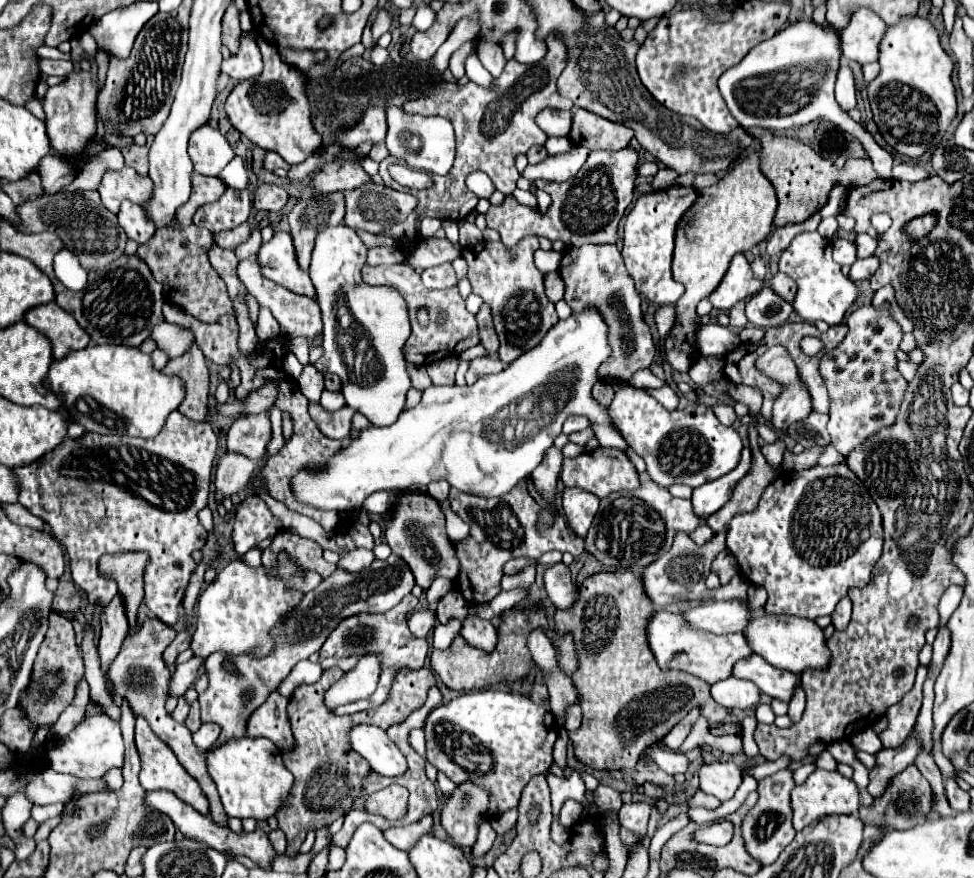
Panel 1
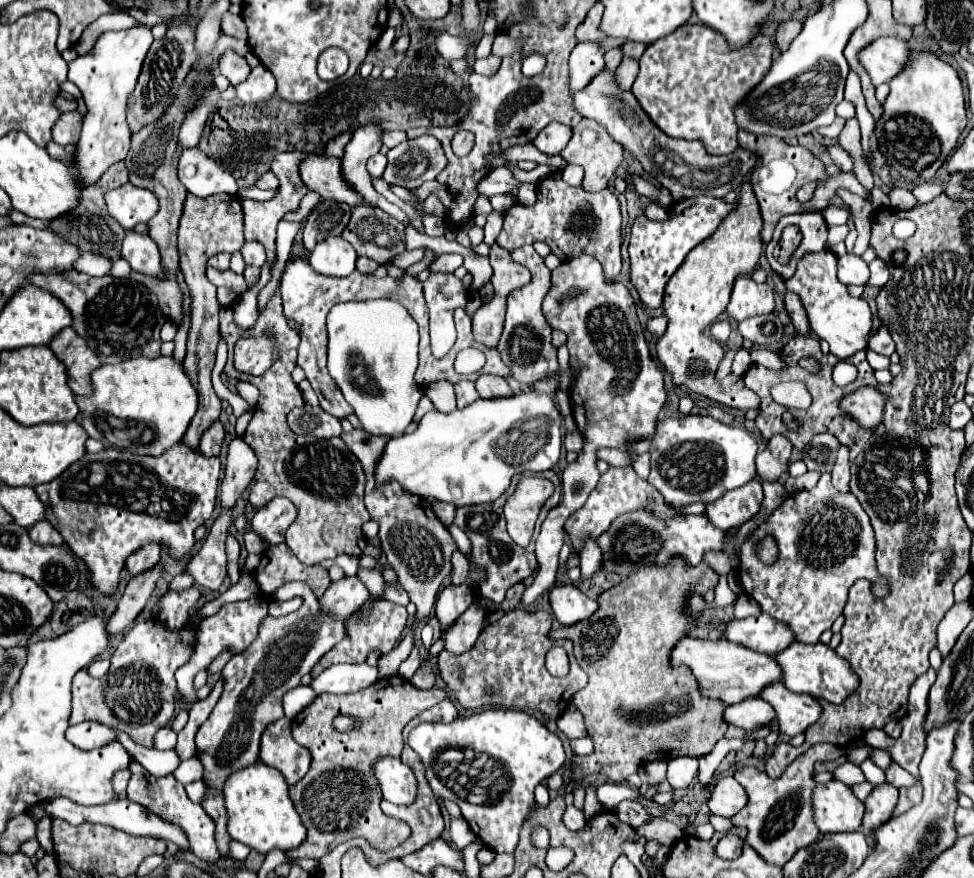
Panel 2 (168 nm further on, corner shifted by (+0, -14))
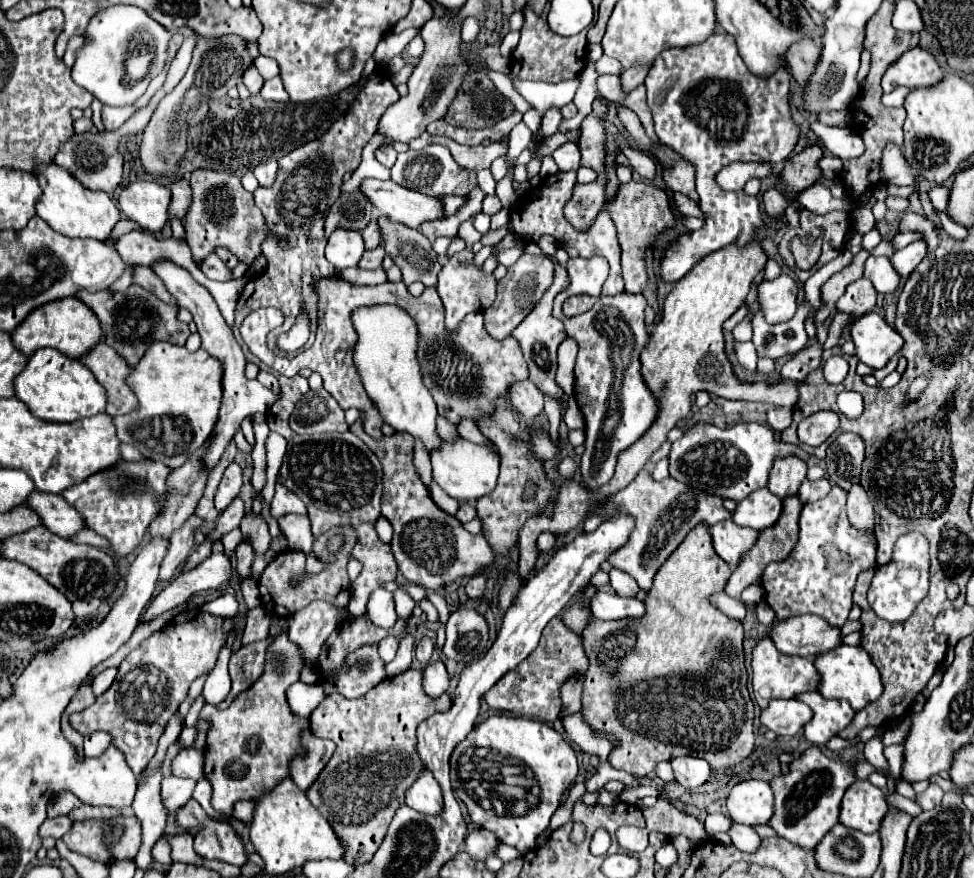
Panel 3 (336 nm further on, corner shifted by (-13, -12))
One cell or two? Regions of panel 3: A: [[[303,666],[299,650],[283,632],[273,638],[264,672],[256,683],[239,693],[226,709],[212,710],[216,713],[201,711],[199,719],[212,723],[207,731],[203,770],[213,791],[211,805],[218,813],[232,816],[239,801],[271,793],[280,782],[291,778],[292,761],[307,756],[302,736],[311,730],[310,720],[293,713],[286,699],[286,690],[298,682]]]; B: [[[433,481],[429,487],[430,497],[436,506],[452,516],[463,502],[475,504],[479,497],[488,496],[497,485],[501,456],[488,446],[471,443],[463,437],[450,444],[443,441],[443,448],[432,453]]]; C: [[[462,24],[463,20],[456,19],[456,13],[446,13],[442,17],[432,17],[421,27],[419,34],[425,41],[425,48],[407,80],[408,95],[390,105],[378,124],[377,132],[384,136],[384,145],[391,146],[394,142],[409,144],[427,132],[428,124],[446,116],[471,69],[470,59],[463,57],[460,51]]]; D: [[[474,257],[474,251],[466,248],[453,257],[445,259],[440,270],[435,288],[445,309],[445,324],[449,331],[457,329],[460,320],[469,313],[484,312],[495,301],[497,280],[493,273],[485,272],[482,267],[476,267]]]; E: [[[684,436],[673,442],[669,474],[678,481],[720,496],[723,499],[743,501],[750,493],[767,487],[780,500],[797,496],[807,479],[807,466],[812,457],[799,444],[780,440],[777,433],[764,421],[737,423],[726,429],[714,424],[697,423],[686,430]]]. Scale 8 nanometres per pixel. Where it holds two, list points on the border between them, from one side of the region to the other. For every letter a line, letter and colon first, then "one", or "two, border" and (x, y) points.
A: one
B: two, border (433, 479), (443, 490), (454, 496), (461, 503)
C: one
D: one
E: two, border (808, 463), (801, 458), (791, 455), (778, 457), (770, 469), (767, 486)

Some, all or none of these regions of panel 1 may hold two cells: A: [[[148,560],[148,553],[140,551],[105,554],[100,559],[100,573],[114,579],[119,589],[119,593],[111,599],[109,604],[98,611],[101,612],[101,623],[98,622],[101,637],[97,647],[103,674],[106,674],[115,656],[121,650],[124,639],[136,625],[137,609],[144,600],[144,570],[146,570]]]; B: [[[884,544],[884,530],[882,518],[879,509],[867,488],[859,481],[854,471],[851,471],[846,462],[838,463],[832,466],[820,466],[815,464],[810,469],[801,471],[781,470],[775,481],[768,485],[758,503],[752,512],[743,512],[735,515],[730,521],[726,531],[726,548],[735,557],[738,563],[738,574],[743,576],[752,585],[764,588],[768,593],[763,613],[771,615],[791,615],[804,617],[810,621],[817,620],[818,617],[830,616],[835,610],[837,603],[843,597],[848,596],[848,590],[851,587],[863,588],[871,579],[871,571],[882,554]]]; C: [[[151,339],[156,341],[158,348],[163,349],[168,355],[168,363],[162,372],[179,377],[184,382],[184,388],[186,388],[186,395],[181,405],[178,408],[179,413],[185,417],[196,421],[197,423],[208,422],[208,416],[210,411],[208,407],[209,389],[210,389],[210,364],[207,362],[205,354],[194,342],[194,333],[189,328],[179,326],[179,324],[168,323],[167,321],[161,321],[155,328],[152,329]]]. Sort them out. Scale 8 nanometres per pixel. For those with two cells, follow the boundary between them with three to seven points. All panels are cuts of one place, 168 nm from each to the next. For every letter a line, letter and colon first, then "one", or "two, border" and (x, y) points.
A: two, border (119, 592), (123, 599), (127, 623), (131, 628)
B: one
C: two, border (193, 342), (184, 352), (169, 360)

